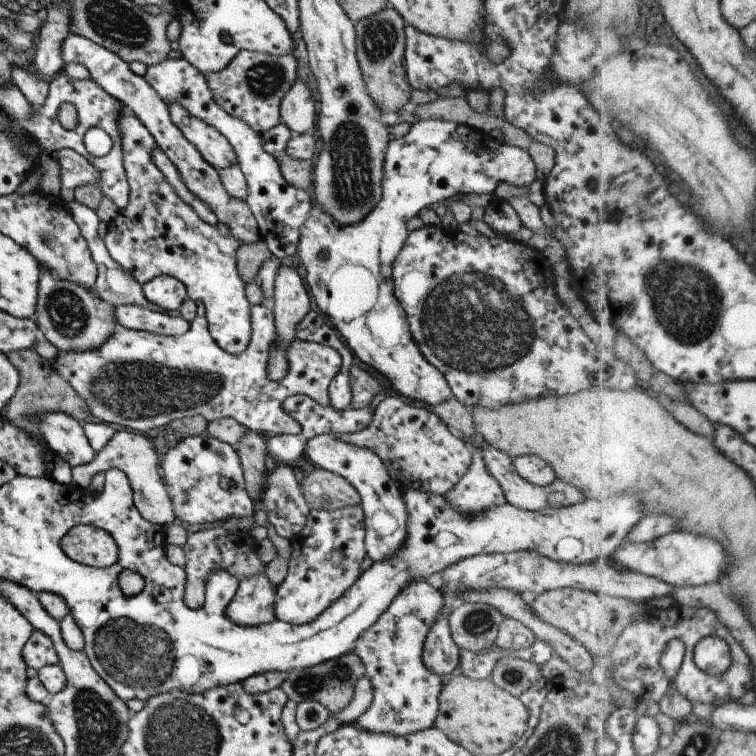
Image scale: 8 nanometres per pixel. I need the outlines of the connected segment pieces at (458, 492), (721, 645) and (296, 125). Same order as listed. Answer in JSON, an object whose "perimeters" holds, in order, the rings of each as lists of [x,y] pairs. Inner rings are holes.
{"perimeters":[[[[478,432],[474,434],[473,442],[468,472],[444,495],[458,512],[471,515],[507,502],[501,486],[485,465],[483,450],[489,443]]],[[[706,637],[695,648],[698,666],[715,677],[724,676],[733,667],[731,646],[720,637]]],[[[296,79],[281,100],[281,122],[293,134],[301,135],[313,131],[317,120],[317,108],[314,107],[314,102],[306,81]]]]}

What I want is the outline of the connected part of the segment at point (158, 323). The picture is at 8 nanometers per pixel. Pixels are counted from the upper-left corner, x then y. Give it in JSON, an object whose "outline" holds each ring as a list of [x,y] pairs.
{"outline":[[[118,305],[113,310],[116,322],[124,329],[148,331],[165,337],[186,334],[191,327],[182,316],[170,316],[140,305]]]}

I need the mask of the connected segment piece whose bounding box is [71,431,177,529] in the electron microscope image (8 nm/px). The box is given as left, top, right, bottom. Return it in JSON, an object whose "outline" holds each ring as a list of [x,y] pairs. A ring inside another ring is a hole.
{"outline":[[[116,431],[108,444],[96,453],[94,460],[90,461],[90,464],[71,467],[71,479],[73,480],[73,486],[76,488],[88,490],[89,484],[92,482],[91,478],[99,472],[120,469],[133,485],[133,503],[138,512],[148,522],[166,529],[177,518],[172,501],[166,492],[166,485],[163,483],[160,461],[160,455],[156,452],[156,447],[154,447],[151,438],[130,431]]]}

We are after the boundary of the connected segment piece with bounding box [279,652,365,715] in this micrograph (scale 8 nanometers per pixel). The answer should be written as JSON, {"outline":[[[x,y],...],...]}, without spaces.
{"outline":[[[350,652],[348,655],[317,664],[310,669],[290,671],[279,687],[286,693],[290,701],[294,701],[296,704],[304,701],[318,701],[332,715],[335,715],[347,708],[353,699],[352,692],[356,688],[356,682],[364,674],[365,668],[361,660]]]}

